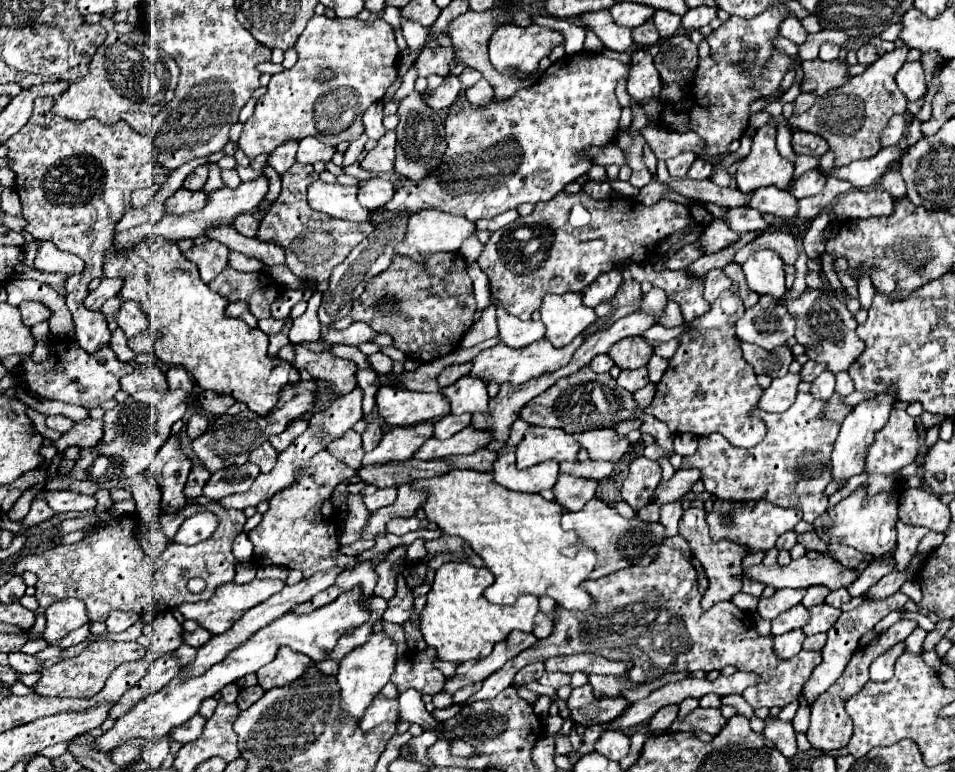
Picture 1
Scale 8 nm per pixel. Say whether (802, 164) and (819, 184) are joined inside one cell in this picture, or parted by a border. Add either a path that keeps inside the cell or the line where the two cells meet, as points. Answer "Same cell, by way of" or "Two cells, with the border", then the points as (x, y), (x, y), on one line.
Two cells, with the border (789, 192), (789, 190), (791, 190), (791, 186), (795, 184), (795, 178), (799, 178), (801, 174), (804, 174), (809, 170), (818, 169)

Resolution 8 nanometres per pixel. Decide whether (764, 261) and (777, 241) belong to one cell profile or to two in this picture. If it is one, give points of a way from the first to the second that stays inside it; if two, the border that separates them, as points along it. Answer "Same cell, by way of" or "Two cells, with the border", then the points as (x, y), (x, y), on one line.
Two cells, with the border (742, 265), (755, 252), (762, 249), (776, 252), (784, 264)

